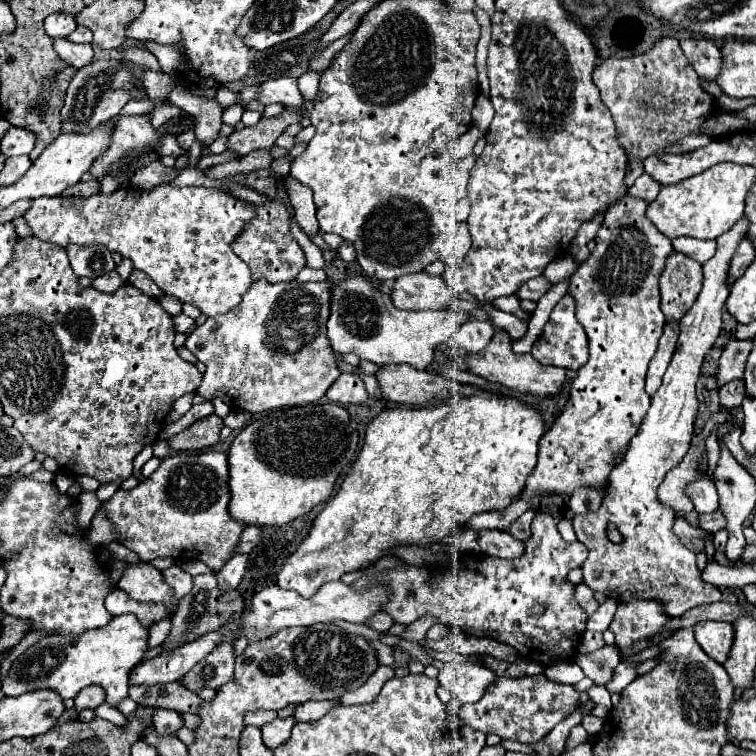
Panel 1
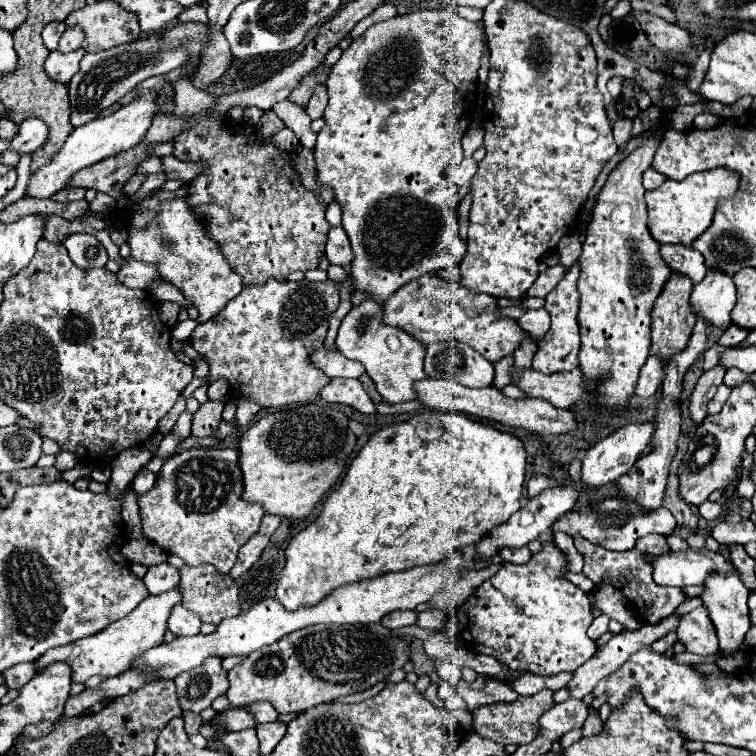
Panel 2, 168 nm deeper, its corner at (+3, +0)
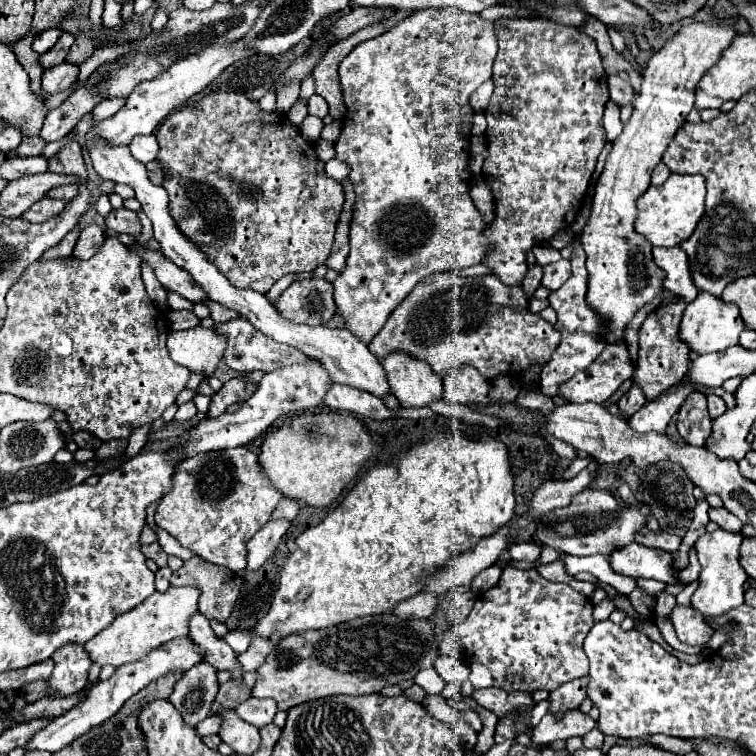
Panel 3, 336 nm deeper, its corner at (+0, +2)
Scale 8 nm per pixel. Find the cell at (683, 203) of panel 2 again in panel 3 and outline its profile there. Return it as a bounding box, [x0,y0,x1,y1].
[636,173,706,247]

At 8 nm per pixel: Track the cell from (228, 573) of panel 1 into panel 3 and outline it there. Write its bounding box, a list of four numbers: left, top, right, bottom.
[248,519,290,571]

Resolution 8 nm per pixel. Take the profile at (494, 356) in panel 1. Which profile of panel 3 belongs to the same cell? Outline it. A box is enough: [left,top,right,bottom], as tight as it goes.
[560,343,632,403]

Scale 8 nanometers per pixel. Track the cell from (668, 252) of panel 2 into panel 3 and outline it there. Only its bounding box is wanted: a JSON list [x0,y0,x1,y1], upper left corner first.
[652,247,698,303]

